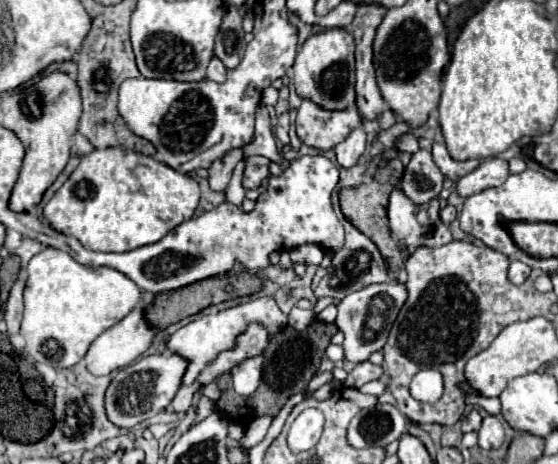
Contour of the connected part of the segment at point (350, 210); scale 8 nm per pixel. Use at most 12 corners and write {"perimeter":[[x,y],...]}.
{"perimeter":[[386,161],[370,183],[340,189],[344,217],[380,249],[388,271],[404,267],[388,227],[388,197],[402,177]]}

